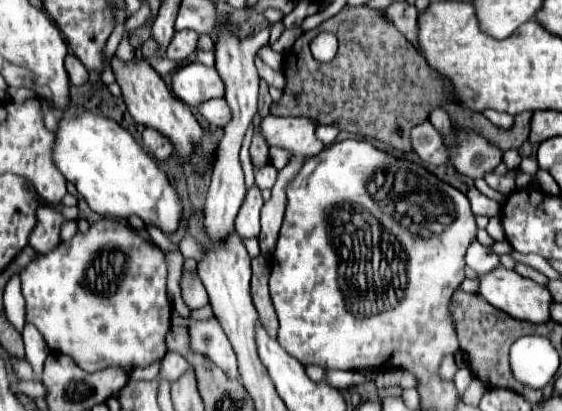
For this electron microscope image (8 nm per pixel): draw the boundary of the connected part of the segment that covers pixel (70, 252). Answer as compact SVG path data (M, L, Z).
M99 219L97 223L91 225L91 229L85 235L77 233L71 241L63 241L51 253L39 255L21 273L21 289L23 289L23 297L27 301L27 323L33 323L39 329L39 333L43 335L45 343L49 345L49 349L53 353L69 355L87 373L95 373L99 369L113 367L113 365L119 365L119 367L125 367L125 369L147 367L149 363L153 363L157 359L163 359L165 353L167 353L165 335L167 335L167 331L171 327L171 305L169 305L169 299L167 299L167 263L165 263L165 255L161 253L161 249L157 249L155 245L147 243L145 239L141 239L135 231L131 231L125 225L119 225L113 219Z

